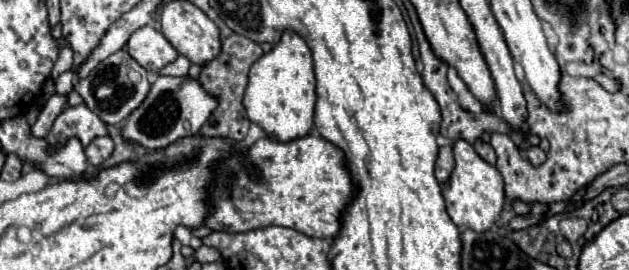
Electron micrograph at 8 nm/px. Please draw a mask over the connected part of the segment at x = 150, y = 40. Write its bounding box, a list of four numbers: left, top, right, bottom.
[128,26,178,72]

